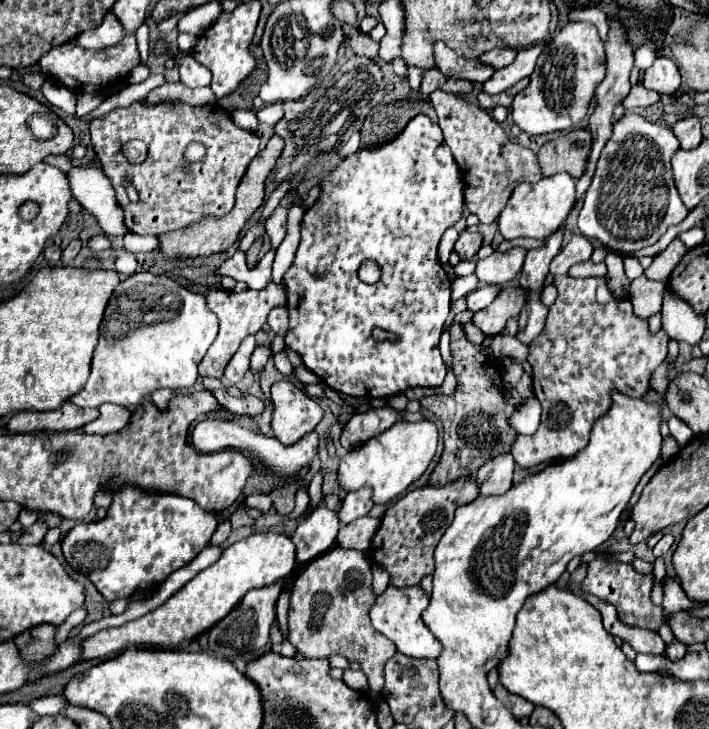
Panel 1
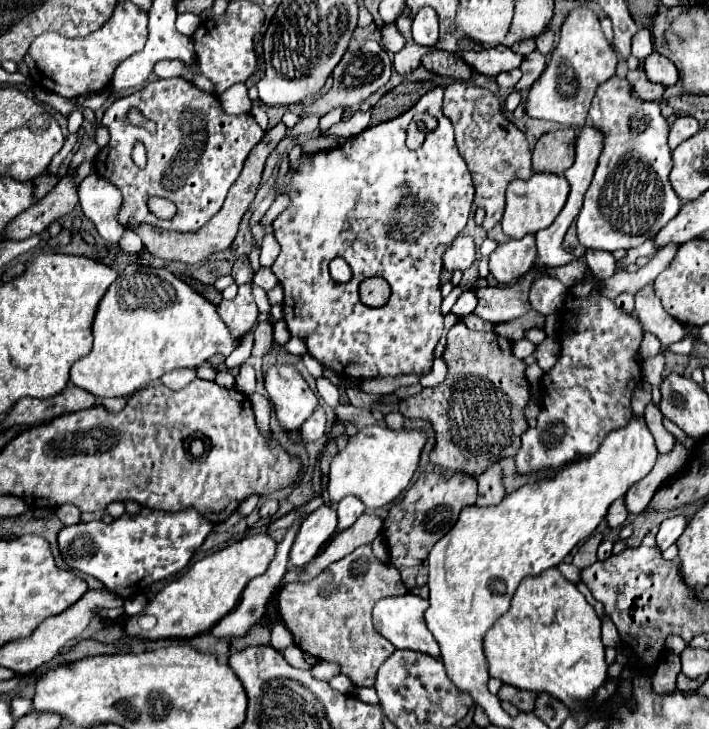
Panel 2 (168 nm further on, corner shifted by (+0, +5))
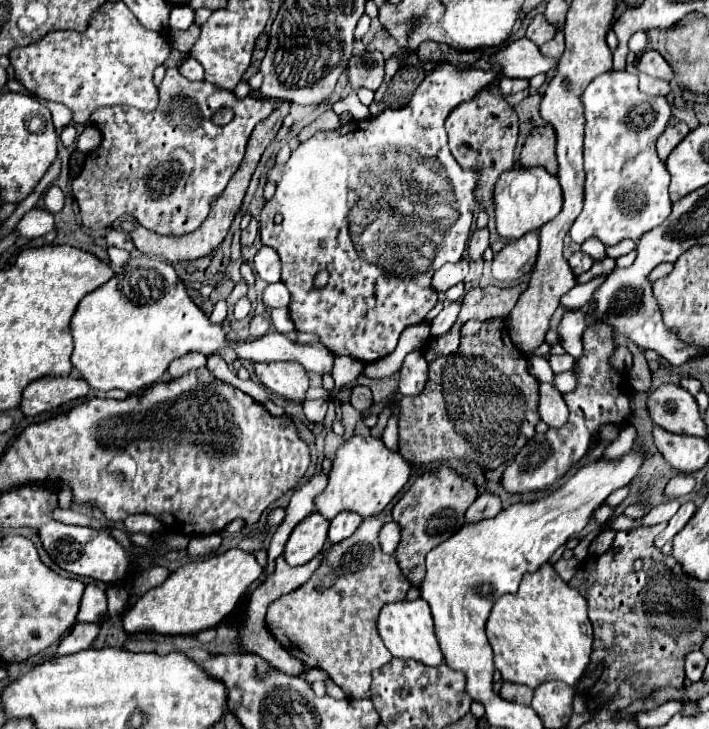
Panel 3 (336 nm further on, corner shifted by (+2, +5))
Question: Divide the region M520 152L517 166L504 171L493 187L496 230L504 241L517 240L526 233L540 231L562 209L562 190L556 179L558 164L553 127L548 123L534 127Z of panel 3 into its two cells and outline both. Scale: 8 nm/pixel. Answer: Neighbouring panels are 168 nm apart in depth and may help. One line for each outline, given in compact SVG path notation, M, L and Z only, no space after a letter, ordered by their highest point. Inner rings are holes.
M550 124L534 127L520 152L517 165L523 168L539 166L549 175L557 176L556 136Z
M517 165L499 176L493 187L497 233L504 241L517 240L526 233L540 231L562 209L563 196L556 176L539 166L523 168Z

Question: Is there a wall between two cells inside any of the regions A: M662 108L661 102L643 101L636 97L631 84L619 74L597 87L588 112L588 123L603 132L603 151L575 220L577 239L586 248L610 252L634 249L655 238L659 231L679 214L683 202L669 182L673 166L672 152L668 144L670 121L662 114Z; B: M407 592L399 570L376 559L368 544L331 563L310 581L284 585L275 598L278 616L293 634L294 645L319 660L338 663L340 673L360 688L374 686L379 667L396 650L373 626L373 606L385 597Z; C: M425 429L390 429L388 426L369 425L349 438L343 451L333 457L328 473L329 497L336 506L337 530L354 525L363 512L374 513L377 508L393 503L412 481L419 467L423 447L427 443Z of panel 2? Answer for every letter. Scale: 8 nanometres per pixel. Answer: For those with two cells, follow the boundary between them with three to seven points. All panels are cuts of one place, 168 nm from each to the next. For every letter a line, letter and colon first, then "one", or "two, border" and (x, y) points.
A: one
B: one
C: two, border (334, 504), (343, 496), (354, 494), (367, 510)

